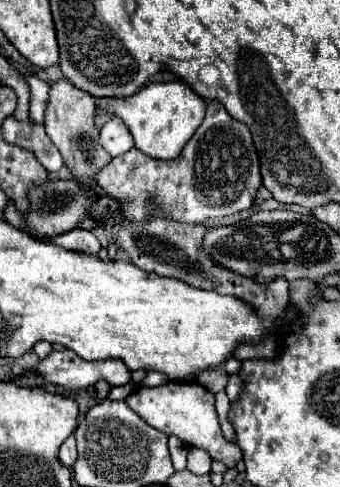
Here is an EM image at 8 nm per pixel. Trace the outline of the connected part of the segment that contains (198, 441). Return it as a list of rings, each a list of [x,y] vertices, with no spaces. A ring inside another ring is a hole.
[[[176,381],[160,387],[138,387],[126,397],[126,405],[130,405],[130,409],[134,409],[134,413],[138,413],[148,425],[164,431],[166,435],[178,437],[188,447],[204,449],[212,459],[222,461],[228,467],[236,467],[236,461],[242,459],[242,451],[238,445],[228,443],[222,437],[214,403],[214,393],[204,389],[200,383]]]

